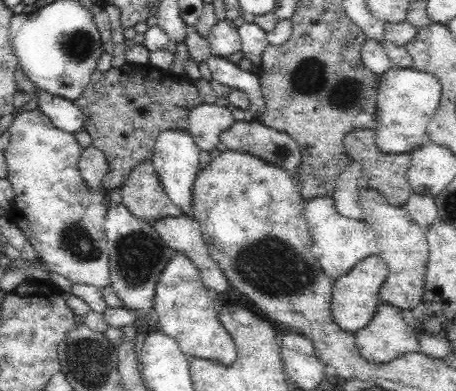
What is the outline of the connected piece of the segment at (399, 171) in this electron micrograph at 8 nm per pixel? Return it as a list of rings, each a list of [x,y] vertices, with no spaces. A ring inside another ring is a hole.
[[[353,130],[344,139],[344,148],[348,157],[359,162],[363,167],[363,176],[367,177],[367,188],[380,191],[389,204],[403,207],[412,194],[407,182],[407,173],[410,166],[410,152],[401,154],[386,154],[376,147],[376,132],[374,130]]]

